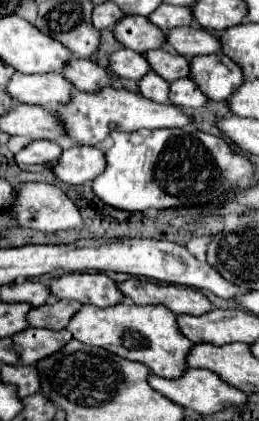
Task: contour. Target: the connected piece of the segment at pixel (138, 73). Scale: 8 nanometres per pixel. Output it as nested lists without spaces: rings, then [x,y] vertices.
[[[122,48],[122,50],[116,50],[114,54],[110,54],[108,66],[114,76],[128,78],[128,80],[140,80],[146,72],[150,72],[146,58],[130,48]]]

